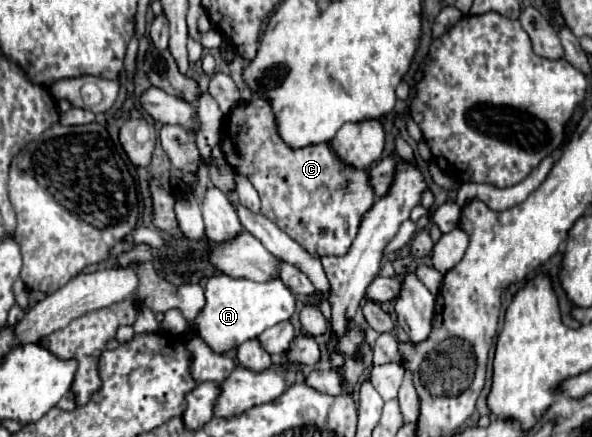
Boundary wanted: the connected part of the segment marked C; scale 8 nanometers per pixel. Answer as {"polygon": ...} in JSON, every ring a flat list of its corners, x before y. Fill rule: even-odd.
{"polygon":[[253,94,249,104,239,104,221,122,221,148,235,172,249,178,261,198,261,214,275,222,309,254,343,256,359,228,363,214,375,202,367,170,341,164,329,144,291,150,277,134,267,100],[339,178,361,178,361,188,351,188]]}

